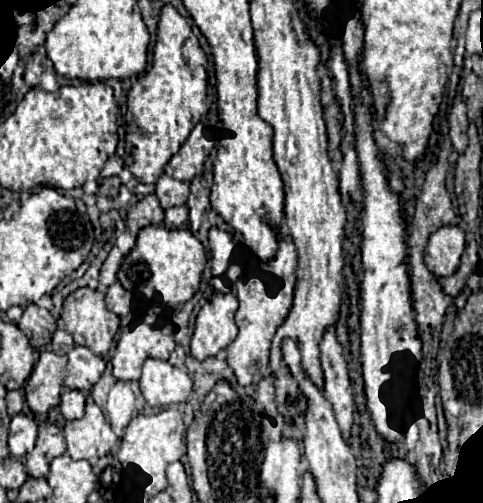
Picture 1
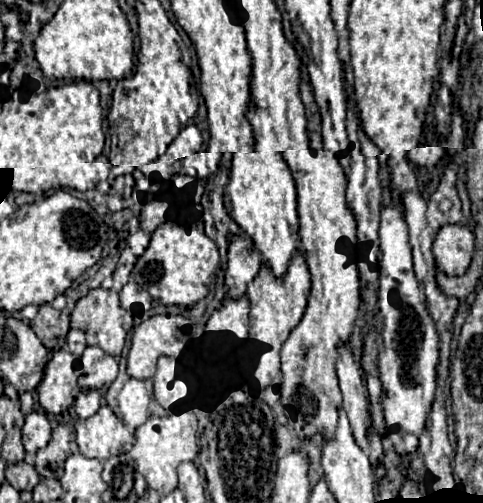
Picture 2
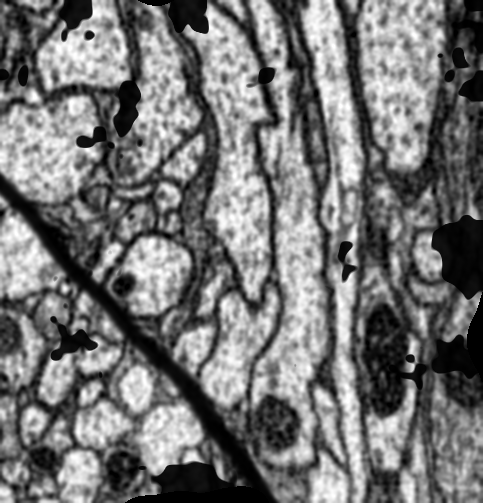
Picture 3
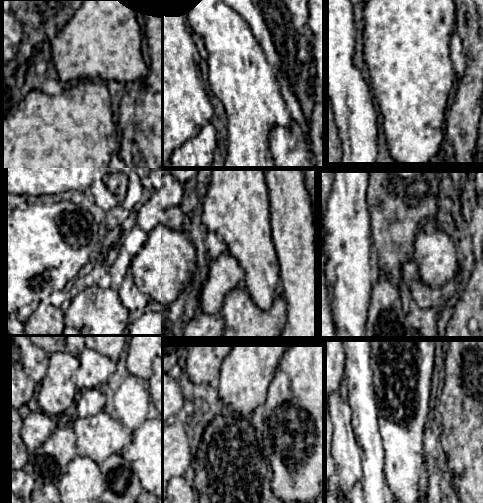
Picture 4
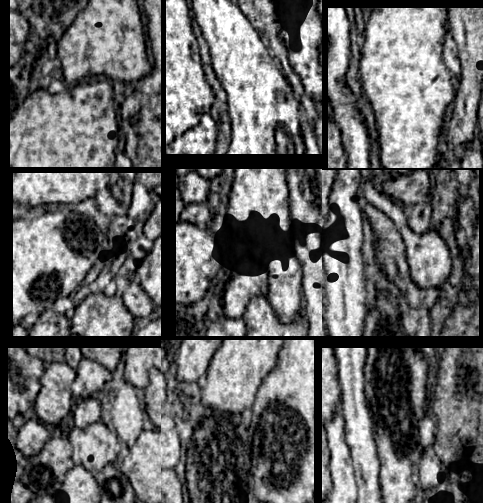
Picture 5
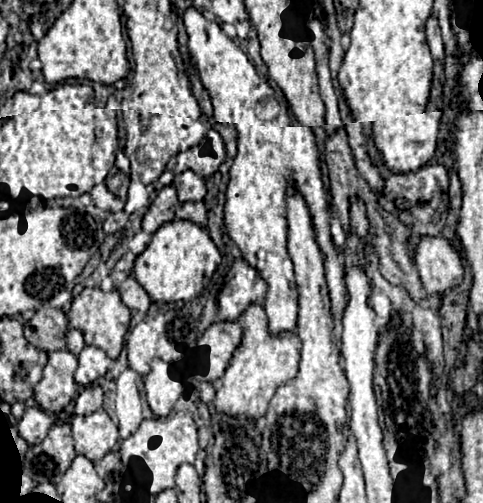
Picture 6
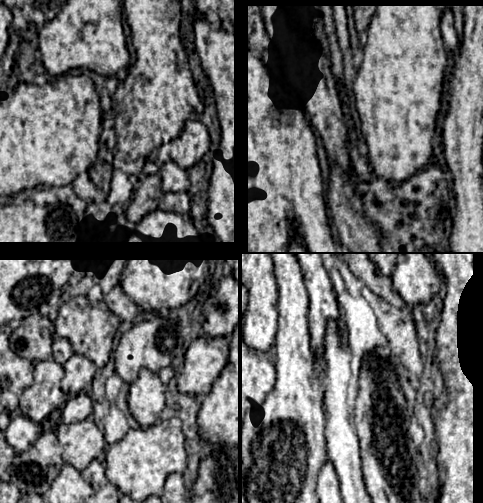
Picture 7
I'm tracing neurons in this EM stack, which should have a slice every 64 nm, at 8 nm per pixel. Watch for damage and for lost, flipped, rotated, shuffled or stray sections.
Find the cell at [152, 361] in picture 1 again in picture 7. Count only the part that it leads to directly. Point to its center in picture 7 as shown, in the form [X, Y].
[146, 400]

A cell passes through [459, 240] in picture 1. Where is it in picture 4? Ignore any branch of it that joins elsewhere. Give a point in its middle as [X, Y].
[435, 255]

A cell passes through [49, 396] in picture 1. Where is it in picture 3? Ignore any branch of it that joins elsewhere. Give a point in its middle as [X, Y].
[58, 381]

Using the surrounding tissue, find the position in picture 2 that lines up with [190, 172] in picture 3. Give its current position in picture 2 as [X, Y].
[210, 165]

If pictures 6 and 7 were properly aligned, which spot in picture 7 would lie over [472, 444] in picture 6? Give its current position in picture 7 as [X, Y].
[452, 446]

